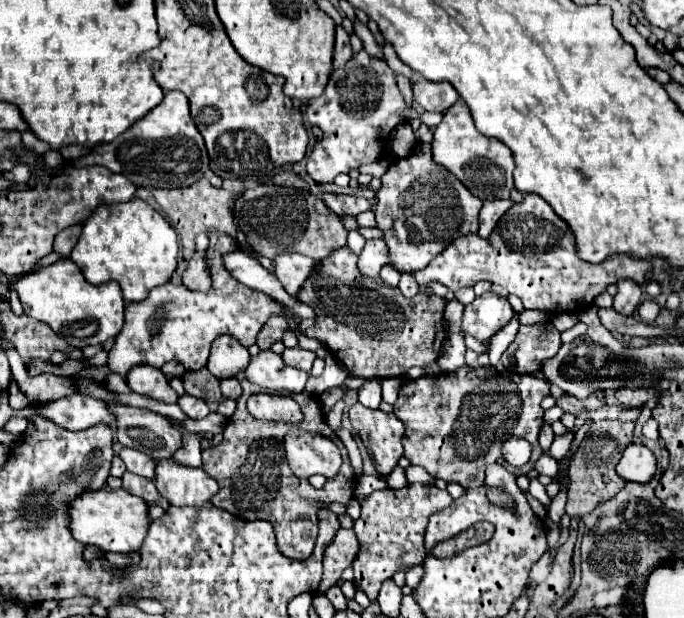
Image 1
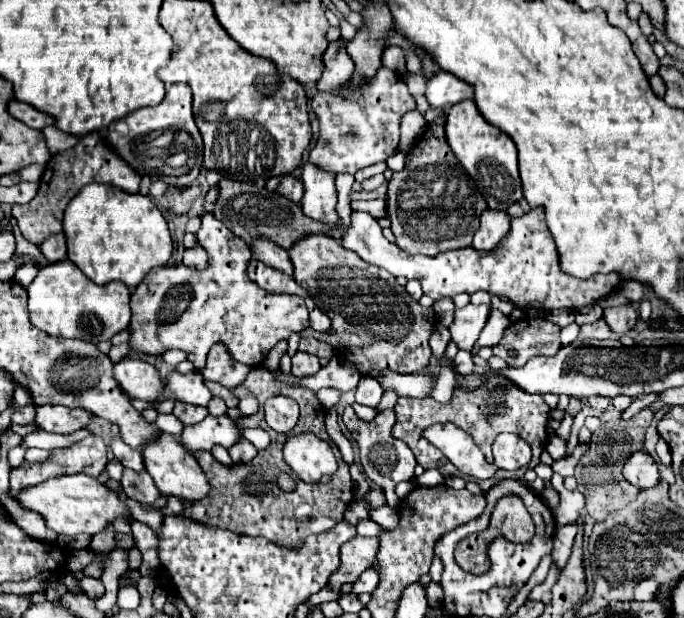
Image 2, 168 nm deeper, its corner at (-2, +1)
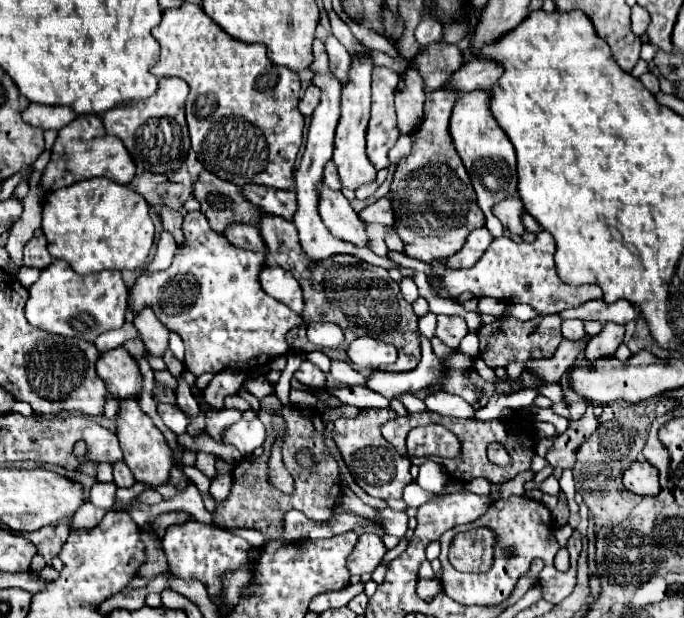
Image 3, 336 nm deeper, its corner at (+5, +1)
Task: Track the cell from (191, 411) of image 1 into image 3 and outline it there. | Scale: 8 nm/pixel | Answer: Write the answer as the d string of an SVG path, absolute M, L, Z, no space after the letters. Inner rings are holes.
M159 403L159 405L157 405L157 411L159 411L159 415L161 415L163 423L165 423L165 425L175 433L175 435L181 435L181 433L185 433L185 431L187 431L189 421L187 421L185 413L183 413L177 405Z

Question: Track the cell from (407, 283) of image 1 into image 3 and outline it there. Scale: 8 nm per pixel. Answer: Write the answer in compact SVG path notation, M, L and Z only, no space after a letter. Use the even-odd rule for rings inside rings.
M403 277L401 279L401 293L403 293L403 297L405 297L405 301L409 301L409 303L413 303L417 297L419 297L419 291L417 291L417 285L409 279L409 277Z

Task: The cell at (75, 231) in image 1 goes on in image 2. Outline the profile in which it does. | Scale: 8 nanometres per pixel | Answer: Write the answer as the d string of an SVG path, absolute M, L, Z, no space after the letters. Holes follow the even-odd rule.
M56 233L56 235L48 237L48 239L40 245L40 251L42 251L42 255L44 255L50 263L62 261L62 259L66 257L66 239L64 239L64 233Z

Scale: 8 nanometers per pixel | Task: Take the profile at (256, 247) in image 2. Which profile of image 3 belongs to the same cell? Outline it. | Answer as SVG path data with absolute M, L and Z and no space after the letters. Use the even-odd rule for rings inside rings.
M233 225L233 229L229 229L229 233L225 233L225 237L229 239L229 243L233 243L239 249L267 255L267 245L263 243L259 229L253 229L251 225Z

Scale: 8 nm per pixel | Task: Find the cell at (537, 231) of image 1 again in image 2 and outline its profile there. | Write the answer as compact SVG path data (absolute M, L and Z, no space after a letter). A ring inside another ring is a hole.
M532 209L520 219L514 219L508 235L494 251L476 251L466 247L458 251L444 251L436 257L404 253L382 235L382 227L374 217L352 211L350 225L342 237L342 247L352 249L360 259L390 271L394 277L404 275L406 279L418 279L424 295L434 301L444 297L452 299L462 291L470 295L486 291L490 295L506 297L520 309L580 309L584 305L594 305L620 285L620 277L616 273L596 275L586 281L566 275L558 265L558 251L546 225L544 209Z

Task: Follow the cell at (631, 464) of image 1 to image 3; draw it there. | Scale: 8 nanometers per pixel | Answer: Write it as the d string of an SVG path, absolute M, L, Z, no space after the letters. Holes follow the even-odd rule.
M635 461L623 473L623 485L625 489L639 495L657 495L659 493L657 469L647 461Z

